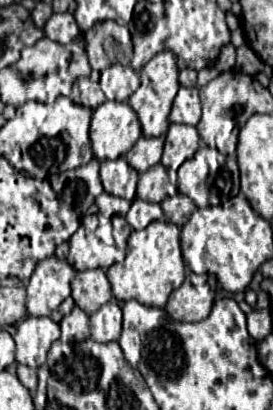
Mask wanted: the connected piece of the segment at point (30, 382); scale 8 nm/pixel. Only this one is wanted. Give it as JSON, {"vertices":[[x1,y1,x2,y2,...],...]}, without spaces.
{"vertices":[[18,365,18,379,20,379,20,383,22,383,26,389,30,389,30,391,36,389,38,379,36,379,36,371,34,371,32,367,28,367,28,365]]}

